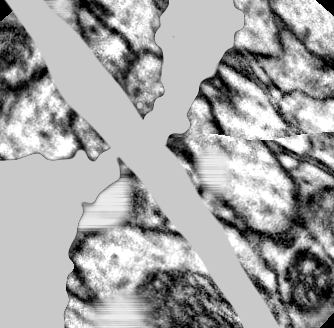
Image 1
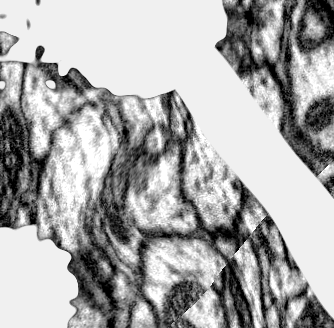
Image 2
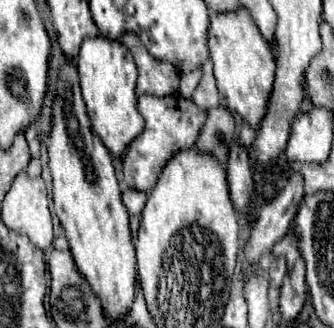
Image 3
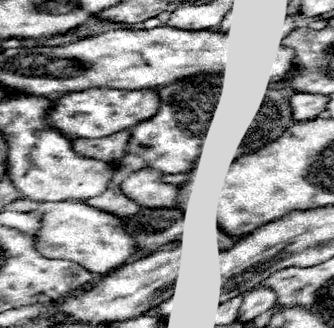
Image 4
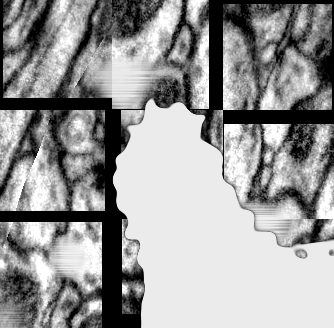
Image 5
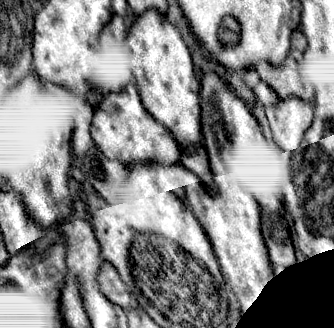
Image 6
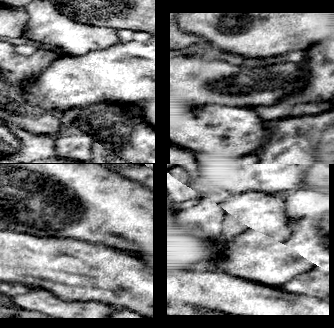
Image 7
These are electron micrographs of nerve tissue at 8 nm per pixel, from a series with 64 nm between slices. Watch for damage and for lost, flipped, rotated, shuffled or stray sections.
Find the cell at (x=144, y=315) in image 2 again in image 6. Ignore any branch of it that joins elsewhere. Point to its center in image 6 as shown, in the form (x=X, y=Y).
(x=112, y=287)

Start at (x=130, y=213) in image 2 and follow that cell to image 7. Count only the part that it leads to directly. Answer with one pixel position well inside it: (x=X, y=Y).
(x=114, y=138)

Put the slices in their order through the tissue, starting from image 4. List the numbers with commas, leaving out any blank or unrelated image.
4, 7, 5, 1, 3, 6, 2

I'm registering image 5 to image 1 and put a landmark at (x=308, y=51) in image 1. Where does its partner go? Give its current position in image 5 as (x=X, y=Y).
(x=322, y=169)

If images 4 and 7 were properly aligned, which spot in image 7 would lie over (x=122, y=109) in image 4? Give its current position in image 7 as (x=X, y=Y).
(x=204, y=133)

